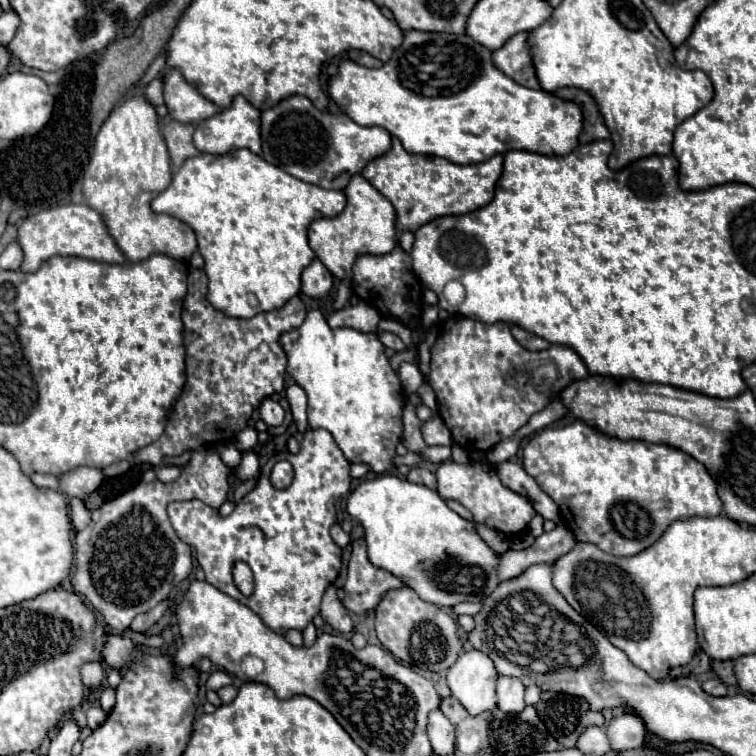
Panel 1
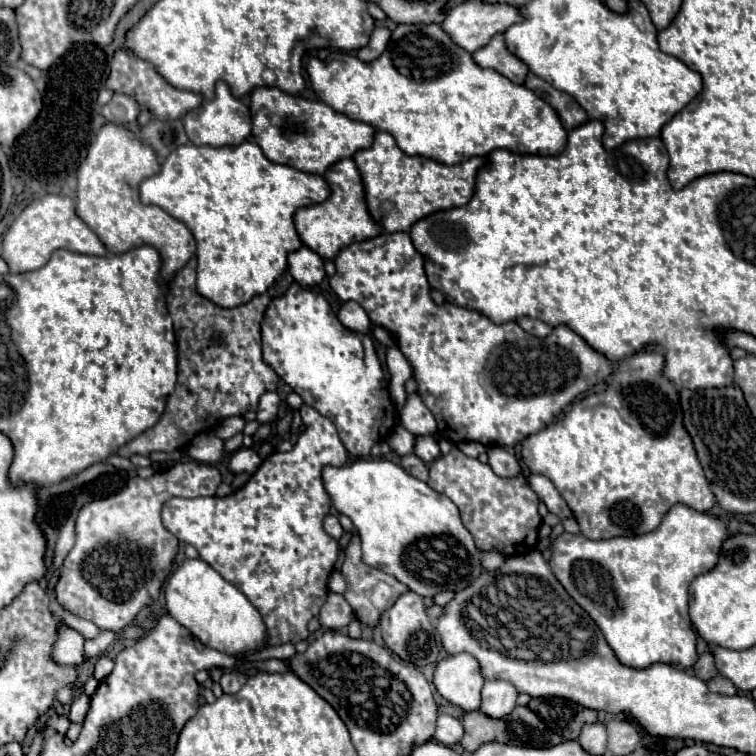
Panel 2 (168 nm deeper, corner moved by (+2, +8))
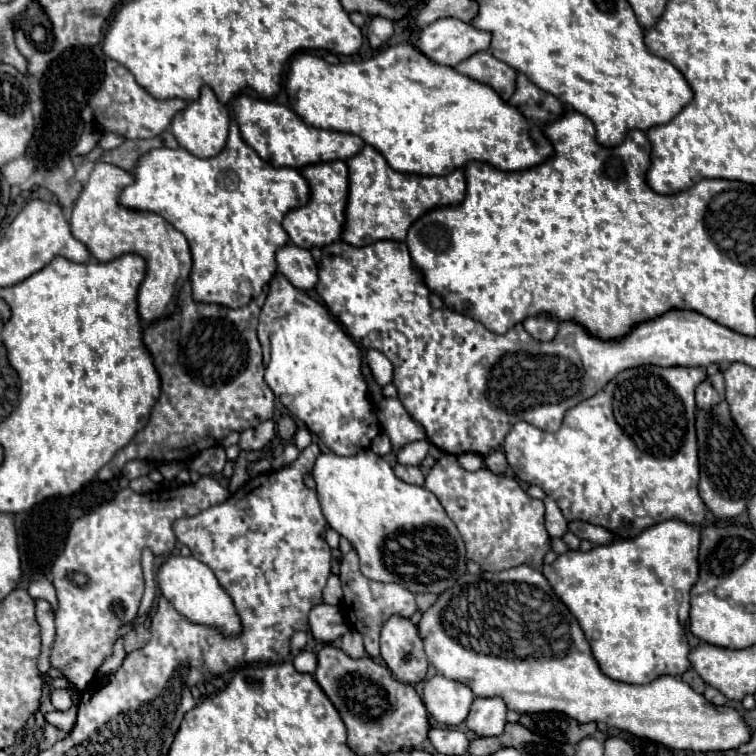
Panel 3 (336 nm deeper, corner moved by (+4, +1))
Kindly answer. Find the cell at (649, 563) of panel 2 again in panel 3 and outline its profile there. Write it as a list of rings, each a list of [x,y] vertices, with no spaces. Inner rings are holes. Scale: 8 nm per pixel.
[[[666,520],[646,528],[636,538],[594,546],[590,552],[570,550],[560,554],[554,564],[544,564],[542,574],[546,574],[558,598],[562,598],[566,608],[578,618],[594,660],[608,678],[626,684],[648,684],[660,676],[682,676],[690,670],[690,646],[682,642],[682,634],[690,610],[690,588],[698,580],[698,542],[698,528],[680,520]]]

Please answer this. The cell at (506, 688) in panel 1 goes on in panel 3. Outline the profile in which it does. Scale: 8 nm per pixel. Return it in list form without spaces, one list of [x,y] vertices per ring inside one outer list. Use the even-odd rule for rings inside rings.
[[[476,698],[466,718],[466,728],[476,736],[498,736],[506,724],[506,704],[502,698]]]

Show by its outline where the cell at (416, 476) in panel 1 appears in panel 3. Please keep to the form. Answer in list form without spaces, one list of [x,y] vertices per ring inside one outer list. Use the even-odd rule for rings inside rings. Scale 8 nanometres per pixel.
[[[396,464],[394,472],[400,480],[408,482],[408,484],[416,484],[416,486],[424,486],[424,474],[418,466],[404,466],[404,464]]]

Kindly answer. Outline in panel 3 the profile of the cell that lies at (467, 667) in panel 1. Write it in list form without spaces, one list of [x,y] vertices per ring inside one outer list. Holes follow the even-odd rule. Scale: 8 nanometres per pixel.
[[[440,674],[426,680],[422,698],[428,714],[436,722],[446,726],[462,724],[474,702],[474,694],[466,684],[458,680],[448,680]]]

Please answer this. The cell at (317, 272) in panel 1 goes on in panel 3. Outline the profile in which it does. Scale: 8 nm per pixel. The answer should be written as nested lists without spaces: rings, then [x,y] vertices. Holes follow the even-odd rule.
[[[286,244],[276,252],[278,272],[282,272],[300,290],[310,290],[318,282],[316,262],[306,248]]]

